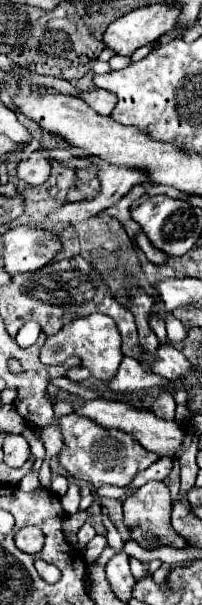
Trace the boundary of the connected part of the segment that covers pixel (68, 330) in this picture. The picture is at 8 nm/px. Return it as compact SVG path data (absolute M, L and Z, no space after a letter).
M98 313L68 321L60 329L60 333L46 339L40 357L44 363L62 363L68 355L78 355L82 359L82 365L92 373L92 377L100 381L110 381L116 375L122 361L120 331L116 329L116 323L110 317L98 315Z

